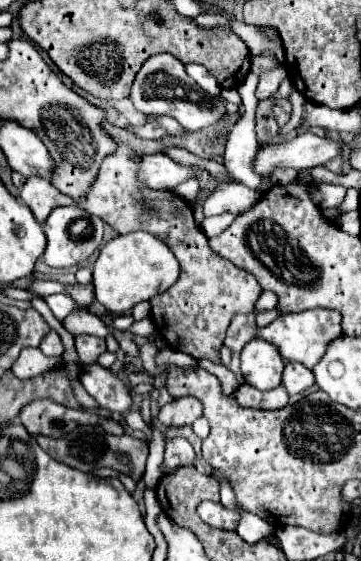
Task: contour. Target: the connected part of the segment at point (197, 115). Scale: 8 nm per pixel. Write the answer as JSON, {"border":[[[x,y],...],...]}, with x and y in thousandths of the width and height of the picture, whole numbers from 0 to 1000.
{"border":[[[438,94],[399,109],[366,148],[357,175],[366,176],[371,191],[399,205],[482,209],[521,234],[554,234],[565,226],[582,226],[626,201],[609,173],[582,173],[576,166],[565,166],[548,148],[515,130],[510,112],[499,112],[471,94]]]}

